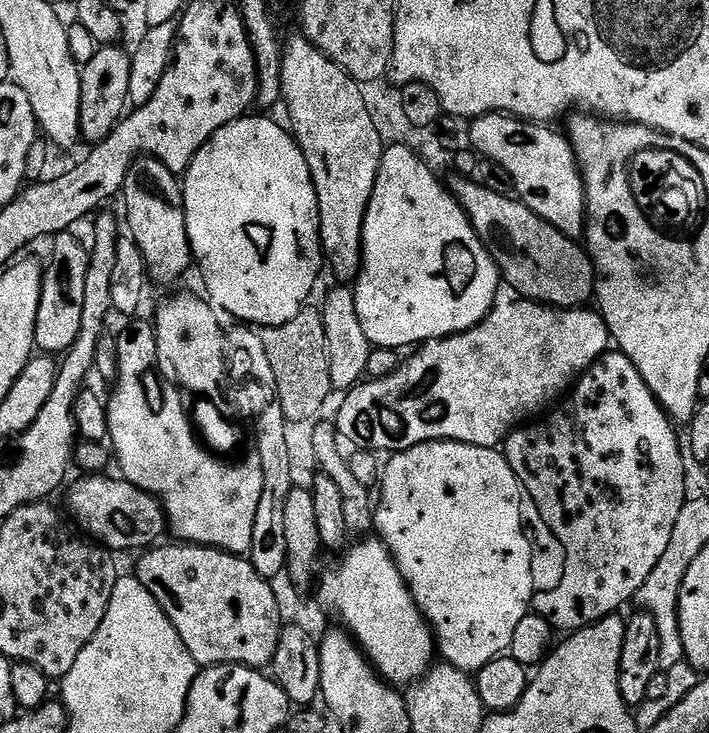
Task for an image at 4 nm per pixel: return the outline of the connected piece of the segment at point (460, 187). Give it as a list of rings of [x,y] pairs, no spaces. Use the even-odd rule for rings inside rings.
[[[471,178],[454,181],[450,184],[450,191],[464,207],[478,238],[500,268],[503,283],[507,287],[509,284],[516,291],[513,293],[538,304],[551,304],[554,308],[579,308],[593,299],[596,291],[596,269],[592,266],[592,257],[581,245],[580,248],[576,245],[579,243],[573,237],[562,235],[558,229],[550,226],[550,222],[546,222],[538,214],[531,212],[525,204],[520,203],[519,199],[503,192],[486,190]]]

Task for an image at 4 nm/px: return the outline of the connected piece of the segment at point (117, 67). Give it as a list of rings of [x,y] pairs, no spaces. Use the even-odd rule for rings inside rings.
[[[100,46],[90,62],[80,69],[80,135],[95,146],[116,129],[124,119],[130,101],[130,66],[132,57],[124,46]]]

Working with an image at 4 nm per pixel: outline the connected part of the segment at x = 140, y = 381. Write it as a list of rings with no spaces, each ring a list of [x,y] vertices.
[[[137,319],[135,322],[132,322],[132,323],[137,322],[137,324],[130,325],[128,328],[128,332],[124,332],[122,334],[119,333],[118,339],[116,341],[117,354],[118,354],[118,358],[120,359],[120,376],[114,383],[114,387],[111,389],[113,390],[112,401],[109,402],[108,408],[106,405],[104,405],[103,398],[100,397],[99,394],[96,392],[88,392],[89,390],[84,390],[84,391],[81,391],[80,395],[76,397],[76,430],[77,430],[79,439],[81,441],[88,441],[90,443],[100,443],[100,444],[104,444],[105,441],[108,440],[106,439],[107,436],[109,436],[109,438],[112,439],[112,442],[110,441],[110,448],[111,448],[111,451],[114,453],[115,463],[116,464],[117,462],[120,463],[119,475],[123,477],[123,479],[127,480],[128,483],[133,484],[134,486],[138,486],[139,488],[143,490],[143,492],[150,493],[152,496],[155,496],[156,499],[160,501],[160,505],[164,507],[164,515],[166,517],[167,527],[170,529],[170,532],[173,532],[173,534],[176,535],[173,537],[179,538],[181,541],[184,541],[190,544],[199,544],[201,546],[207,546],[210,548],[220,548],[223,550],[223,552],[232,552],[236,556],[244,556],[245,554],[251,553],[252,539],[254,538],[254,514],[258,514],[258,498],[262,498],[262,470],[260,469],[260,462],[259,460],[252,458],[252,459],[249,459],[250,460],[249,464],[227,464],[227,462],[224,461],[227,459],[221,458],[219,455],[213,454],[211,451],[209,451],[207,447],[205,447],[205,445],[202,443],[201,437],[198,435],[197,429],[194,427],[193,417],[190,415],[190,412],[188,416],[187,410],[184,409],[183,398],[185,399],[185,397],[182,395],[181,389],[176,386],[168,386],[168,389],[166,389],[164,392],[163,386],[165,387],[165,385],[162,383],[162,377],[160,375],[160,370],[156,362],[156,330],[155,330],[155,327],[153,327],[153,325],[149,323],[149,321],[147,324],[146,321],[144,320],[139,321],[139,320],[140,319]]]

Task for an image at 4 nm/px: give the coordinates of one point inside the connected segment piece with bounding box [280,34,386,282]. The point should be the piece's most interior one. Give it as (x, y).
(343, 148)

